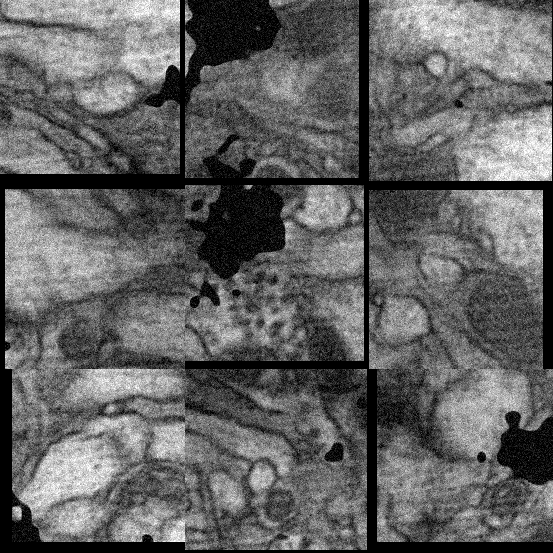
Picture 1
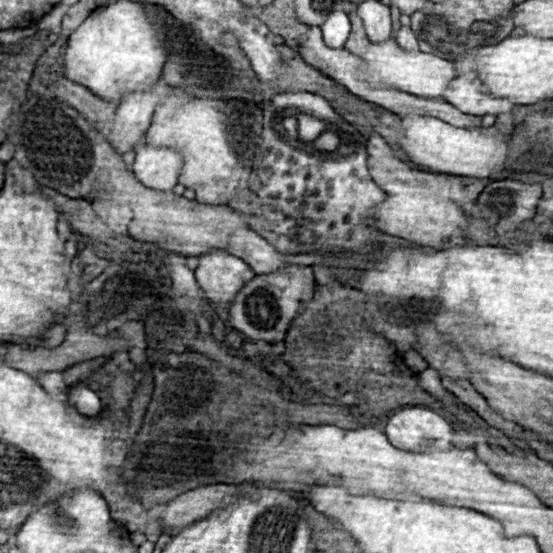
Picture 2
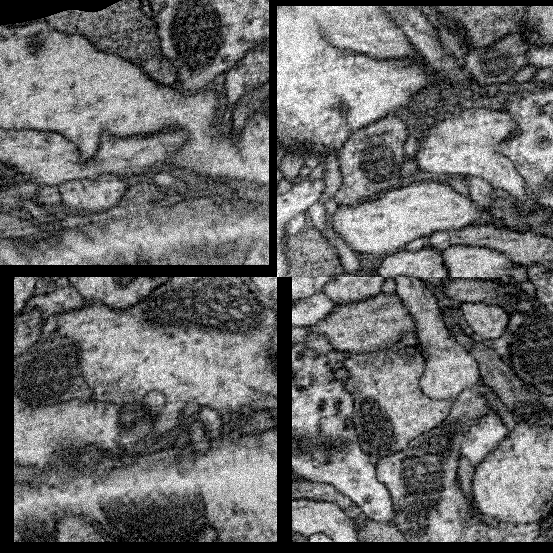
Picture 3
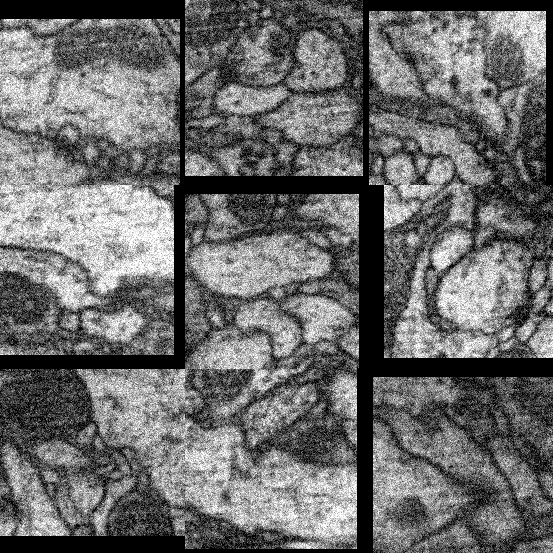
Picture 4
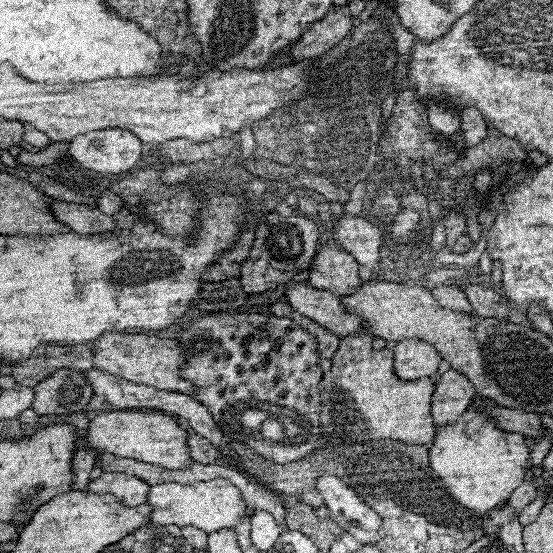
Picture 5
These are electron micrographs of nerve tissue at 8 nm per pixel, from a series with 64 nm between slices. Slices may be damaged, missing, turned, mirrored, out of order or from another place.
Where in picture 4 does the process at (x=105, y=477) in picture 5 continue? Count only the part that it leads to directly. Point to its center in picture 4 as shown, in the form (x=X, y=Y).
(x=261, y=315)

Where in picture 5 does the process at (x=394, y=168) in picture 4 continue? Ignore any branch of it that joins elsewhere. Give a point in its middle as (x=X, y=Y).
(x=224, y=547)

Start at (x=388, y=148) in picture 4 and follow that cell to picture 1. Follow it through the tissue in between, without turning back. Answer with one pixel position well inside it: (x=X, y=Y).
(x=240, y=468)

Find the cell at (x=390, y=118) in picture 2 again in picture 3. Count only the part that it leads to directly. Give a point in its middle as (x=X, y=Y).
(x=481, y=193)

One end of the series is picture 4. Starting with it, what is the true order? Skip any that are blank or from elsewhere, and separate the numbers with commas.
4, 3, 1, 2, 5

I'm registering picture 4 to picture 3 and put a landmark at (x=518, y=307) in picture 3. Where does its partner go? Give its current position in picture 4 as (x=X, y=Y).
(x=117, y=477)

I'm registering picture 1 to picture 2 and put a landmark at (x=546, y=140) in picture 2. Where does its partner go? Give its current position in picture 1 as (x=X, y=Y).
(x=48, y=401)

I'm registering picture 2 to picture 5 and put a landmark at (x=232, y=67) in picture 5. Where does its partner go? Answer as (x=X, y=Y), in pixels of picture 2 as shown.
(x=282, y=491)

